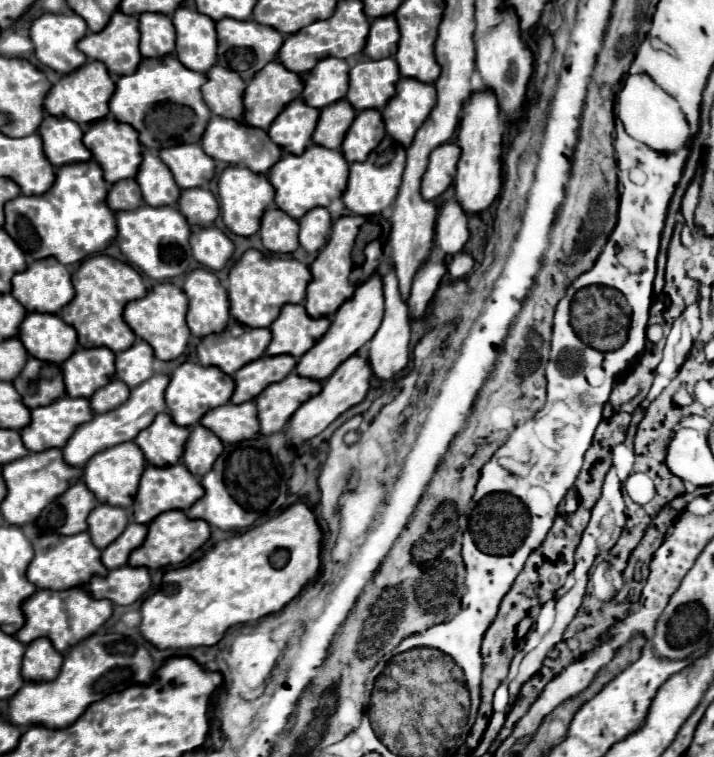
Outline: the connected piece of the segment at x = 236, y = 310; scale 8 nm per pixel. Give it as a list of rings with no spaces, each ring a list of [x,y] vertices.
[[[246,250],[242,258],[230,268],[228,282],[230,314],[244,326],[268,328],[278,318],[284,304],[304,302],[306,286],[310,282],[310,270],[294,258],[278,258],[268,256],[260,250]]]

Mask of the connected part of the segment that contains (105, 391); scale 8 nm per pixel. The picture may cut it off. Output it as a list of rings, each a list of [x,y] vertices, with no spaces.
[[[112,380],[110,384],[98,388],[92,398],[90,398],[90,406],[92,410],[98,412],[108,412],[110,408],[116,408],[118,404],[126,402],[130,394],[130,388],[126,388],[126,384],[122,384],[120,380]]]

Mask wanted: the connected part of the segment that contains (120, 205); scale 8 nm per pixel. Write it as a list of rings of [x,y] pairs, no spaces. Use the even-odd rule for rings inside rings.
[[[132,178],[112,184],[108,198],[106,198],[106,204],[114,212],[138,208],[138,204],[142,204],[142,194],[138,192],[138,184],[134,184]]]

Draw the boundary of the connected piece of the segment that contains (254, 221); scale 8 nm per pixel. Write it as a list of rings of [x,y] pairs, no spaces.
[[[228,166],[218,180],[218,198],[220,198],[220,212],[226,228],[238,236],[252,236],[260,228],[264,210],[274,200],[274,188],[270,188],[270,182],[266,180],[264,174],[254,176],[254,172],[248,168]]]

